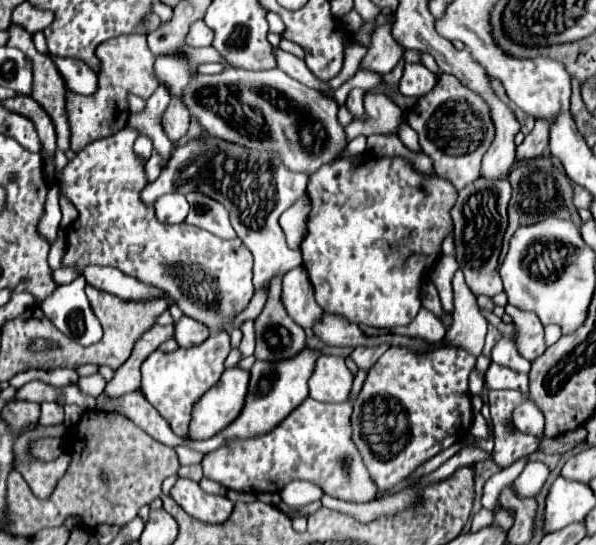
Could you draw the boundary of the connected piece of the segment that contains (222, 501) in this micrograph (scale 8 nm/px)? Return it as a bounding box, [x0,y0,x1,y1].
[170,478,234,523]

